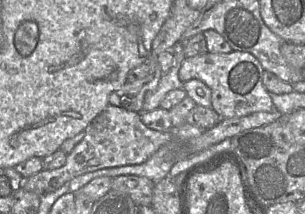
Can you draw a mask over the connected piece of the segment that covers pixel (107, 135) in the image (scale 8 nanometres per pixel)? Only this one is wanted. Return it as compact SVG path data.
M110 104L88 124L84 131L84 138L67 155L66 162L62 167L43 169L28 178L23 178L21 188L43 196L59 189L73 178L88 172L141 164L173 137L170 131L156 131L146 126L141 120L140 113Z

